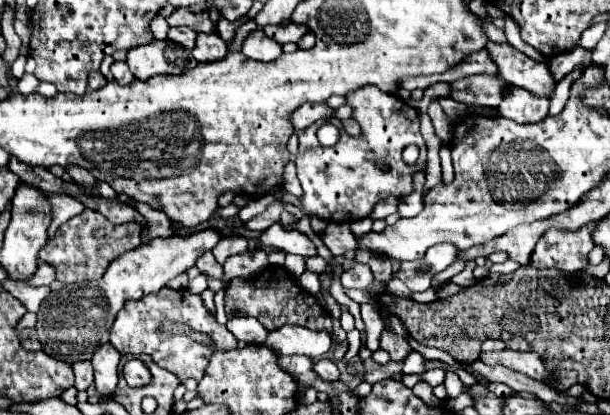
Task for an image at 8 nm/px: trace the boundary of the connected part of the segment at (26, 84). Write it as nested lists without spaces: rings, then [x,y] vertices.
[[[25,74],[25,76],[19,80],[17,86],[19,86],[19,92],[21,92],[21,94],[33,94],[39,84],[41,84],[41,82],[39,82],[39,78],[37,78],[35,74]]]

